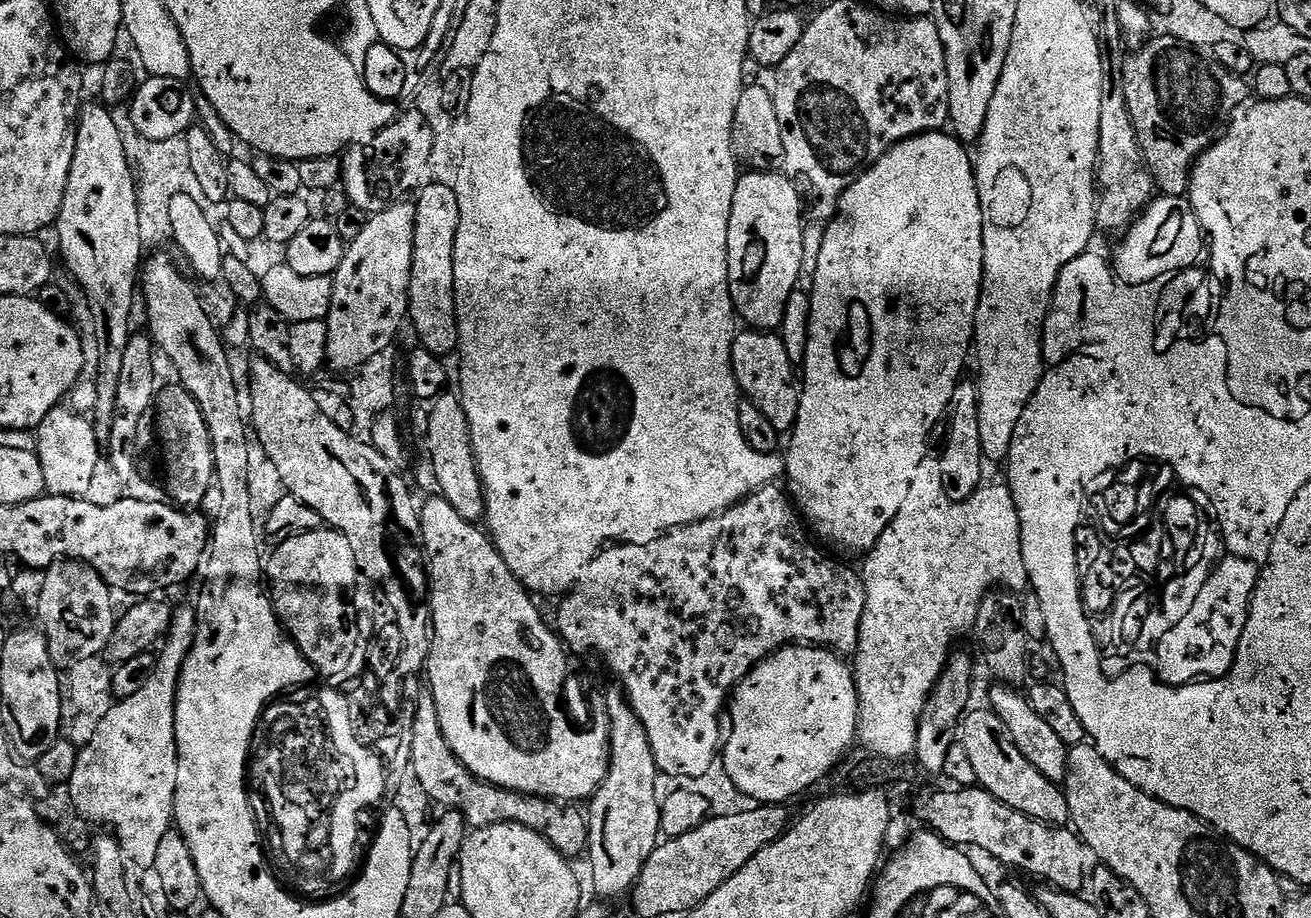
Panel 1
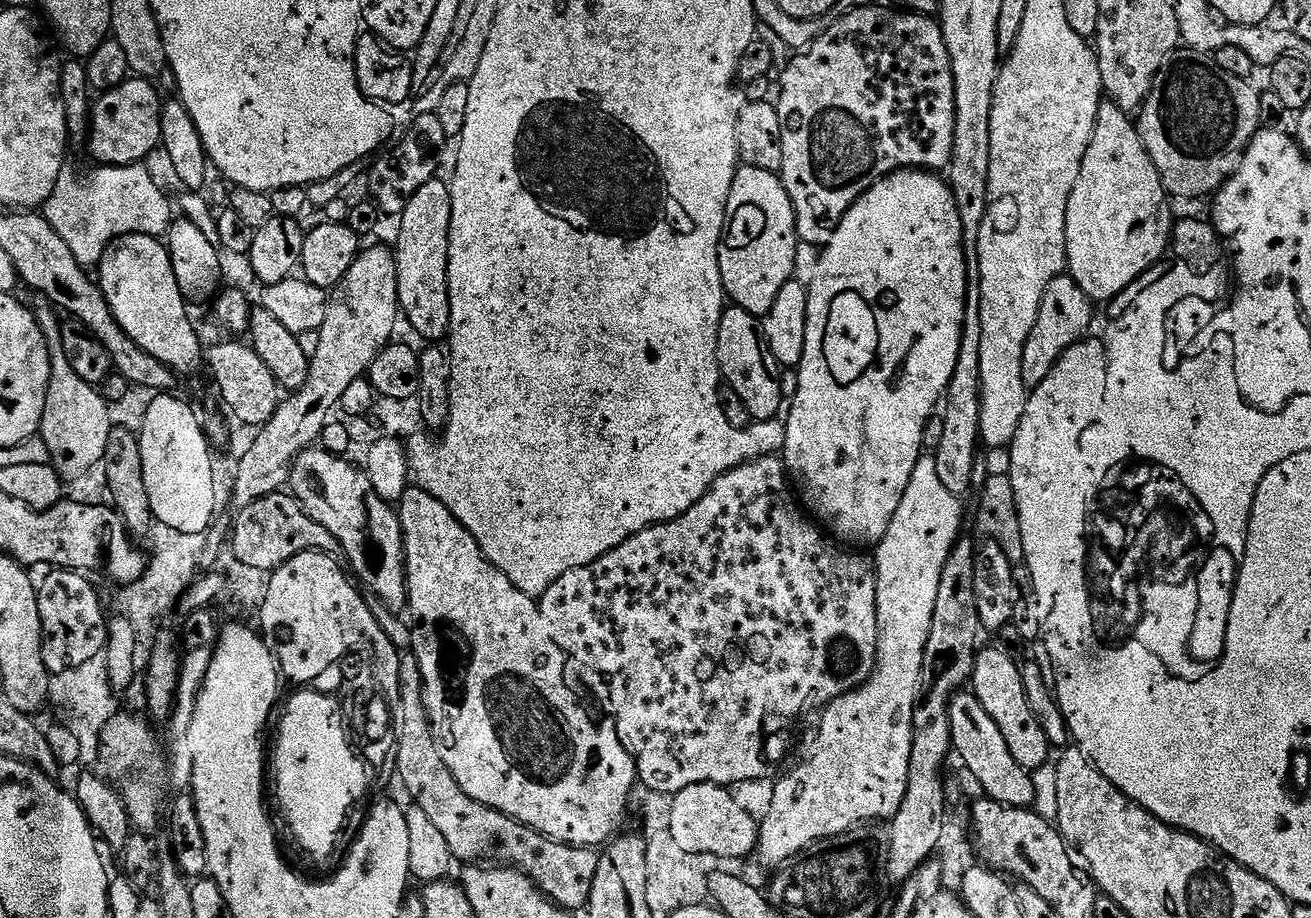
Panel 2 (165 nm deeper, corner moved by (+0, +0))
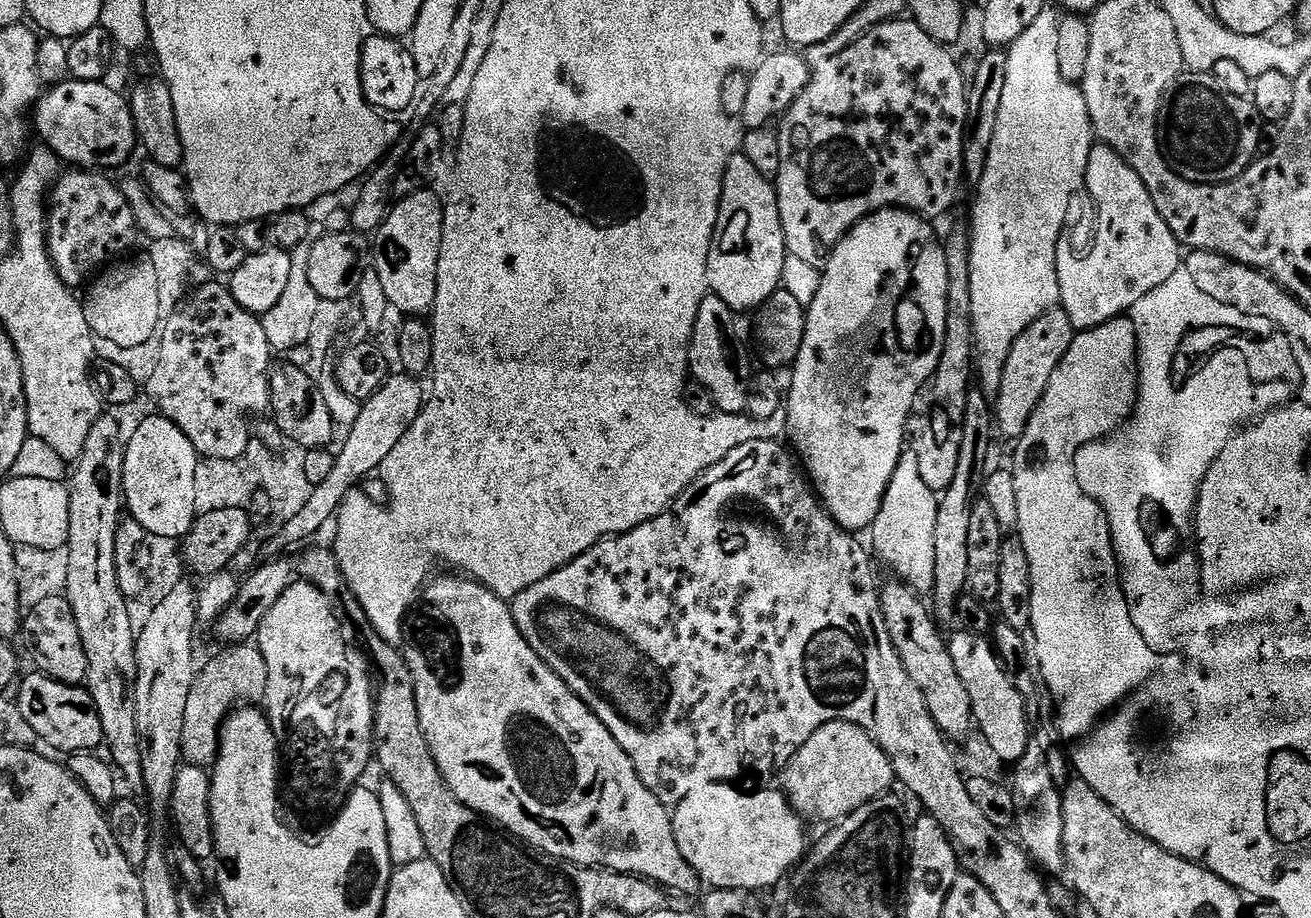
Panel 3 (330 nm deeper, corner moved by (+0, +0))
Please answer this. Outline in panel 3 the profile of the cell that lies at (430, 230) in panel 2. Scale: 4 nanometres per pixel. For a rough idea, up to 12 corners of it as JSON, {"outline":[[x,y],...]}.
{"outline":[[397,199],[374,233],[388,303],[436,305],[445,201]]}

